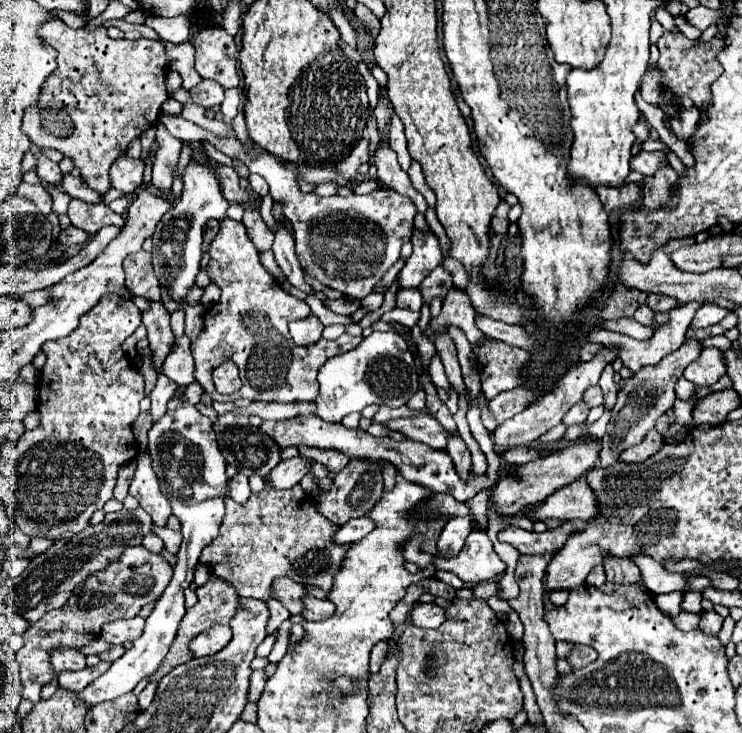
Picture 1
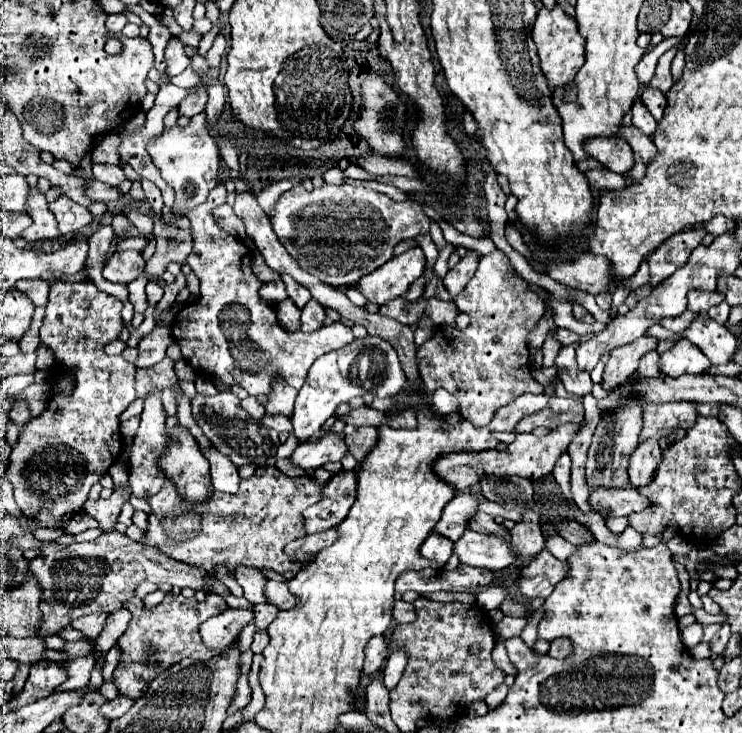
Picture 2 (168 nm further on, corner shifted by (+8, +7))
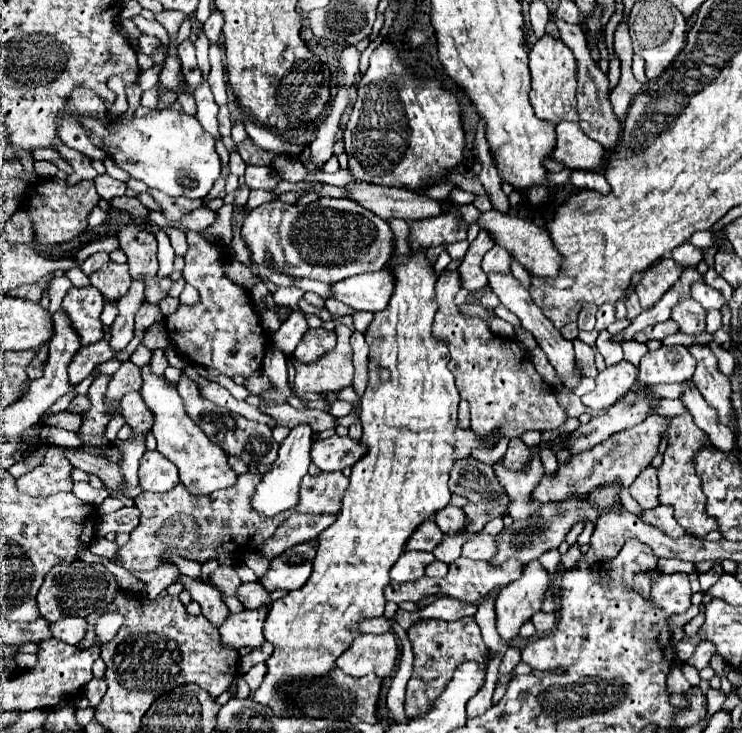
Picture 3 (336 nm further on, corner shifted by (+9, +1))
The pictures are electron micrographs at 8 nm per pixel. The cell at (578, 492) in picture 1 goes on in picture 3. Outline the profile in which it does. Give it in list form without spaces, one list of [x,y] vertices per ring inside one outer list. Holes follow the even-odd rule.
[[[659,506],[657,510],[649,510],[649,512],[643,512],[643,522],[651,524],[651,526],[657,526],[661,532],[665,532],[667,536],[671,538],[681,538],[685,536],[685,530],[677,524],[677,520],[673,518],[673,508],[669,506]]]

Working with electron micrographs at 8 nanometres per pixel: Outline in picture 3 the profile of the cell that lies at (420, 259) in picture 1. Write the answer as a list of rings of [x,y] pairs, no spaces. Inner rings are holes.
[[[383,268],[381,272],[351,276],[331,286],[333,298],[351,306],[353,310],[379,312],[389,304],[393,294],[393,276]]]

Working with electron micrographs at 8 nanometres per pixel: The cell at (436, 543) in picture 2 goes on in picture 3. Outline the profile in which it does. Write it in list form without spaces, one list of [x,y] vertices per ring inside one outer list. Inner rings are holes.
[[[405,552],[399,556],[397,564],[393,564],[389,578],[393,584],[415,582],[421,576],[425,576],[425,566],[433,560],[435,556],[431,552]]]

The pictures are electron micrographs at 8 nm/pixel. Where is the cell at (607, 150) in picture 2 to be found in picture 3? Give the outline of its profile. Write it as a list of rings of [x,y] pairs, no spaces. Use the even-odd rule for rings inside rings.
[[[561,122],[555,126],[557,142],[549,158],[561,162],[569,170],[601,170],[605,166],[605,150],[601,144],[585,136],[577,122]]]

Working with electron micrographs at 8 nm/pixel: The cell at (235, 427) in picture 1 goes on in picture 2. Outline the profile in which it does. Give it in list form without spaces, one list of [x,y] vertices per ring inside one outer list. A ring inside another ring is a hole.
[[[218,392],[218,396],[212,398],[196,396],[192,400],[192,416],[214,448],[222,450],[222,454],[226,454],[236,466],[262,466],[270,460],[272,454],[276,454],[278,432],[252,420],[232,392]]]

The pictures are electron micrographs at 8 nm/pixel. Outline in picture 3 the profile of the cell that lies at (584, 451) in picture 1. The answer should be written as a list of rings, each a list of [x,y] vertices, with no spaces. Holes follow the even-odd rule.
[[[425,520],[425,524],[421,524],[417,532],[413,532],[413,540],[409,540],[409,548],[405,548],[405,552],[409,550],[431,552],[441,540],[443,540],[443,532],[437,528],[437,524],[433,520]]]

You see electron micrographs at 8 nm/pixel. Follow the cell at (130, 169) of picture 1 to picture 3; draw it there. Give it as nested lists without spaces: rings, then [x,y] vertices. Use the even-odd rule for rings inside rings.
[[[103,174],[103,176],[97,176],[95,178],[95,186],[97,186],[97,194],[105,200],[105,202],[111,202],[113,198],[119,198],[125,194],[127,186],[119,180],[113,180],[109,174]]]

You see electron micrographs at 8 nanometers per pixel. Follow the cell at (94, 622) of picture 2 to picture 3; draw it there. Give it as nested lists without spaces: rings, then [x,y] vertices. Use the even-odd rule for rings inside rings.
[[[65,618],[65,620],[57,620],[57,624],[49,624],[49,630],[53,630],[53,638],[65,642],[65,644],[77,644],[81,642],[81,638],[85,636],[85,628],[87,628],[87,620],[85,618]]]

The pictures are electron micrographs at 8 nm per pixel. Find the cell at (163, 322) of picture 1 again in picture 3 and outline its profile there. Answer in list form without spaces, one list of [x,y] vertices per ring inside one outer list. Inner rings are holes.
[[[131,392],[121,398],[121,416],[133,430],[129,438],[145,438],[153,426],[153,414],[141,400],[139,392]]]

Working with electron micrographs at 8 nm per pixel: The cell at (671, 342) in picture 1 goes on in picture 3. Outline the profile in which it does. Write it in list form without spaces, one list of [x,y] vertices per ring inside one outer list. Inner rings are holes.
[[[625,360],[611,368],[605,368],[595,378],[597,388],[593,392],[581,396],[581,402],[593,410],[613,406],[619,398],[623,398],[635,386],[637,372],[639,372],[637,366],[633,366],[631,362],[625,362]]]

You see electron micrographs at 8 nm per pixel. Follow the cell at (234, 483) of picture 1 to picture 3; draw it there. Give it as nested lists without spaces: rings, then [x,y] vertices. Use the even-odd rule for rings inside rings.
[[[149,366],[141,368],[141,380],[143,380],[143,384],[141,384],[139,392],[141,392],[147,408],[153,412],[153,420],[155,420],[151,434],[157,440],[157,450],[177,466],[181,484],[193,496],[209,496],[215,490],[233,486],[237,480],[237,474],[229,468],[225,452],[221,448],[217,448],[217,444],[213,444],[205,436],[205,432],[189,418],[189,414],[185,412],[185,402],[181,400],[177,388],[171,386],[165,378],[153,374]]]

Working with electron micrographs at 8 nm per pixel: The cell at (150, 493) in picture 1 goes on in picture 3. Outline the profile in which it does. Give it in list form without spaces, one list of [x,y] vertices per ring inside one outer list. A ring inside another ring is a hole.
[[[147,450],[139,466],[139,484],[149,492],[169,492],[175,484],[179,484],[179,474],[173,462],[169,462],[157,450]]]

